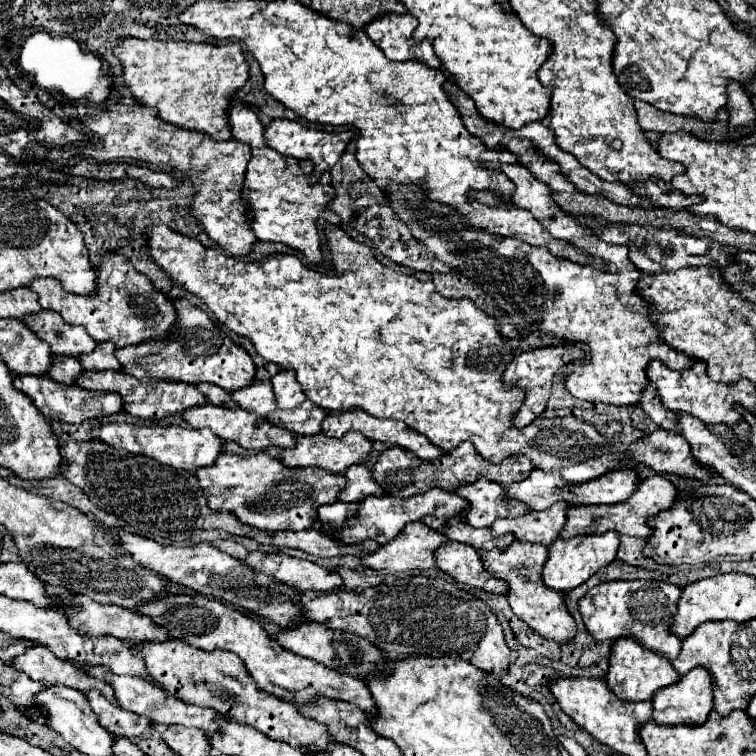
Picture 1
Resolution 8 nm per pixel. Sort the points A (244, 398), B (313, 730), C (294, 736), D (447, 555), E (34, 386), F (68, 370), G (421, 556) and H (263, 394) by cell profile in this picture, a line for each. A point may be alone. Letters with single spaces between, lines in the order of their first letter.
A H
B C
D
E
F
G

